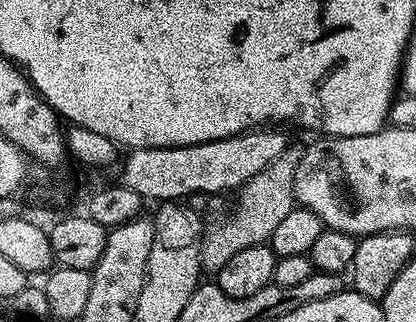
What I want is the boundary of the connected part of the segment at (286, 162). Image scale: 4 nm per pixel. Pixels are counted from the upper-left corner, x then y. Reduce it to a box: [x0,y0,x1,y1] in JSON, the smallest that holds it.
[200,144,302,271]

